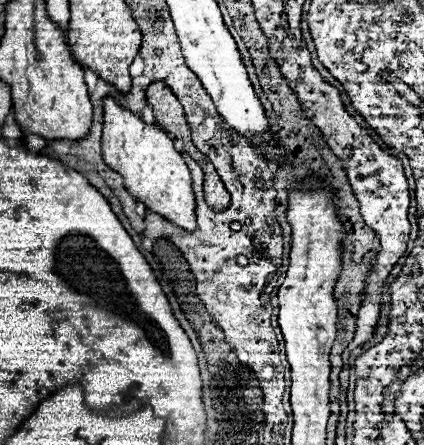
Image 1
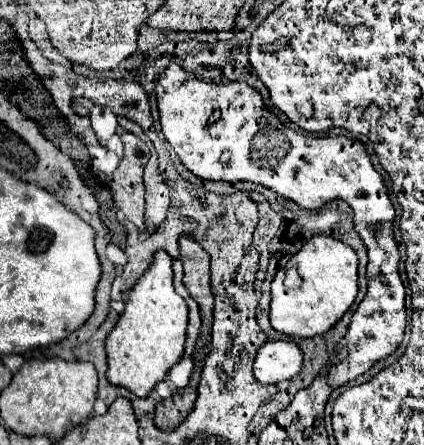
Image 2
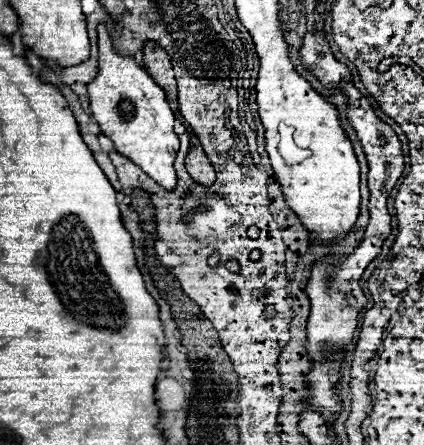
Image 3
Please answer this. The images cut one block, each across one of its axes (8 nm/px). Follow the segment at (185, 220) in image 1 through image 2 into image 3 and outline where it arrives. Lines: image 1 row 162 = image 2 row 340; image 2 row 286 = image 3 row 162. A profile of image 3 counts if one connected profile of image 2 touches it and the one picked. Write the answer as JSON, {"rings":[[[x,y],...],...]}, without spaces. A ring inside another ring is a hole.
{"rings":[[[106,24],[98,26],[98,76],[88,84],[88,96],[90,96],[90,110],[94,120],[100,124],[100,130],[104,136],[108,136],[114,142],[114,148],[132,160],[144,174],[148,174],[156,184],[160,184],[164,190],[176,188],[176,172],[174,172],[174,158],[178,152],[178,136],[174,134],[174,112],[170,110],[170,104],[166,102],[166,94],[160,86],[154,84],[154,80],[148,76],[148,72],[138,66],[132,58],[124,58],[118,52],[114,52],[112,38],[108,34]]]}

